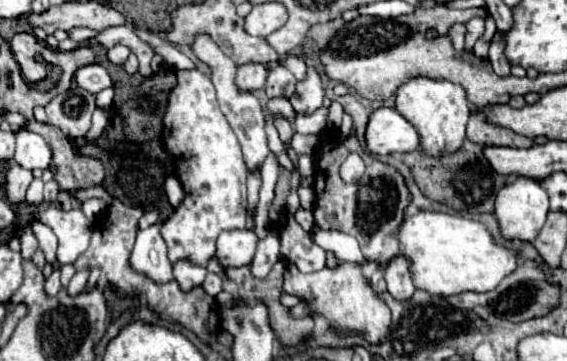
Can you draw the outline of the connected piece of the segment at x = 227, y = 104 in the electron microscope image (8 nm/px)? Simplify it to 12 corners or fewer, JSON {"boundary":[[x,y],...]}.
{"boundary":[[210,36],[194,54],[212,68],[218,104],[250,172],[270,154],[264,110],[234,84],[236,64]]}

